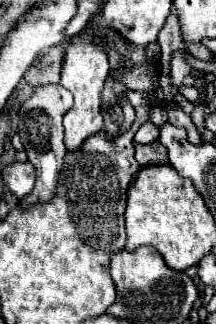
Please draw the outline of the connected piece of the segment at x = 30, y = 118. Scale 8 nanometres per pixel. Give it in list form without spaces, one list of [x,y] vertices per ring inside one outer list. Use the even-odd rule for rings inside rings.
[[[49,84],[49,86],[39,86],[35,92],[19,106],[17,116],[19,116],[19,136],[27,152],[27,160],[35,166],[37,170],[37,182],[33,192],[23,198],[19,204],[23,206],[33,206],[33,204],[45,203],[55,194],[57,186],[57,176],[63,166],[63,156],[67,154],[67,148],[63,144],[63,114],[71,108],[71,92],[63,88],[61,84]]]

